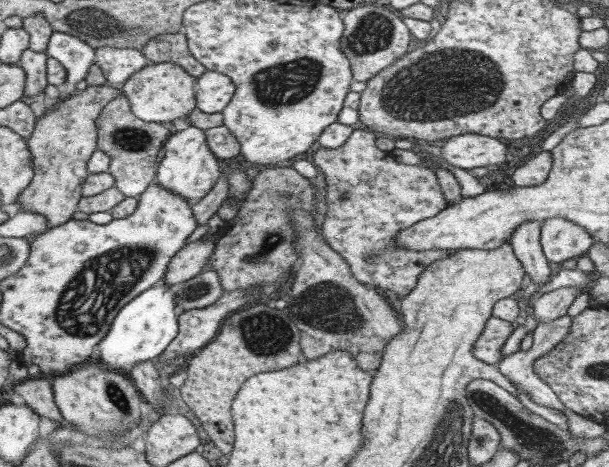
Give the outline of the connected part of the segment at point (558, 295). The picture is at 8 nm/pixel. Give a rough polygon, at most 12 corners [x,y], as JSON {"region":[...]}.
{"region":[[580,287],[541,294],[532,304],[534,321],[547,323],[566,315]]}

